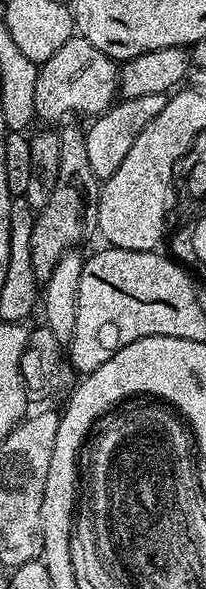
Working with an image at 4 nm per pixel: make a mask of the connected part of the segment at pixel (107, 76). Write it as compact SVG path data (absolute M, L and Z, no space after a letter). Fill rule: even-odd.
M75 33L68 41L64 41L64 45L60 45L60 49L56 49L56 53L52 53L52 57L48 57L48 61L41 63L36 77L36 116L42 119L43 124L54 125L57 119L65 120L67 117L78 117L74 115L90 115L89 117L97 117L102 115L109 107L113 107L120 95L120 67L113 59L109 59L104 53L100 53L100 49L96 49L96 45L92 45L92 41L88 41L83 35Z

